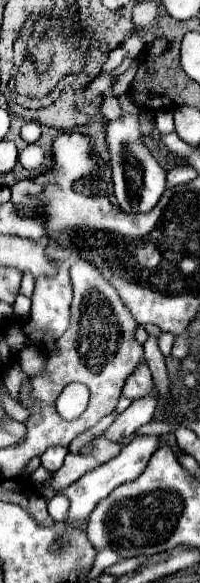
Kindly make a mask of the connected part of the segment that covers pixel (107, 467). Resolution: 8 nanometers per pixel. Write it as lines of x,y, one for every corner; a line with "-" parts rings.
157,435
135,437
129,445
123,447
123,451
121,451
115,459
111,459
111,461
99,465
97,469
85,473
77,483
73,483
71,487
63,489
63,493
65,493
65,495
69,497
69,501
71,501
69,521
67,521
67,525
69,525
69,527
75,527
75,523
87,519
89,513
93,511
93,507
97,505
97,501
101,501
103,497
107,497
115,487
119,487
121,483
127,483
127,481
137,479
137,477
143,473
143,469
145,469
149,457
153,455
153,451
155,451
157,447
159,447
159,437
157,437

